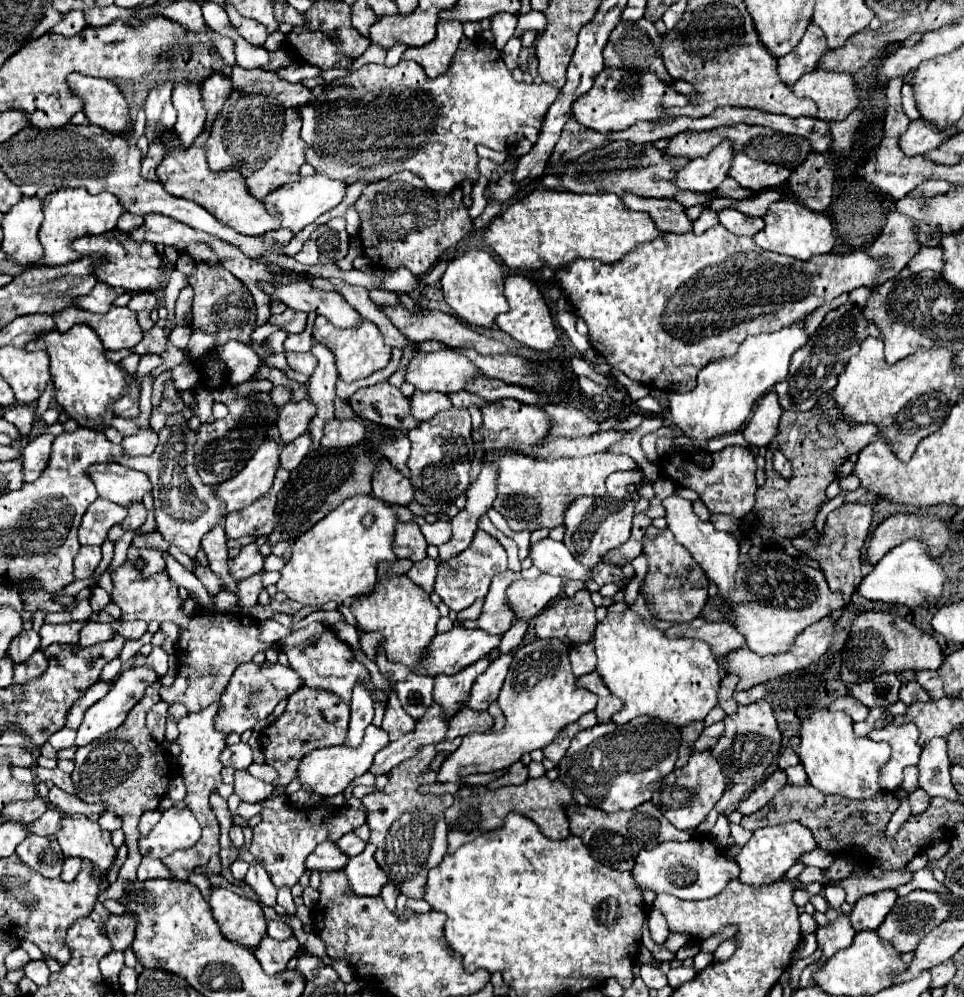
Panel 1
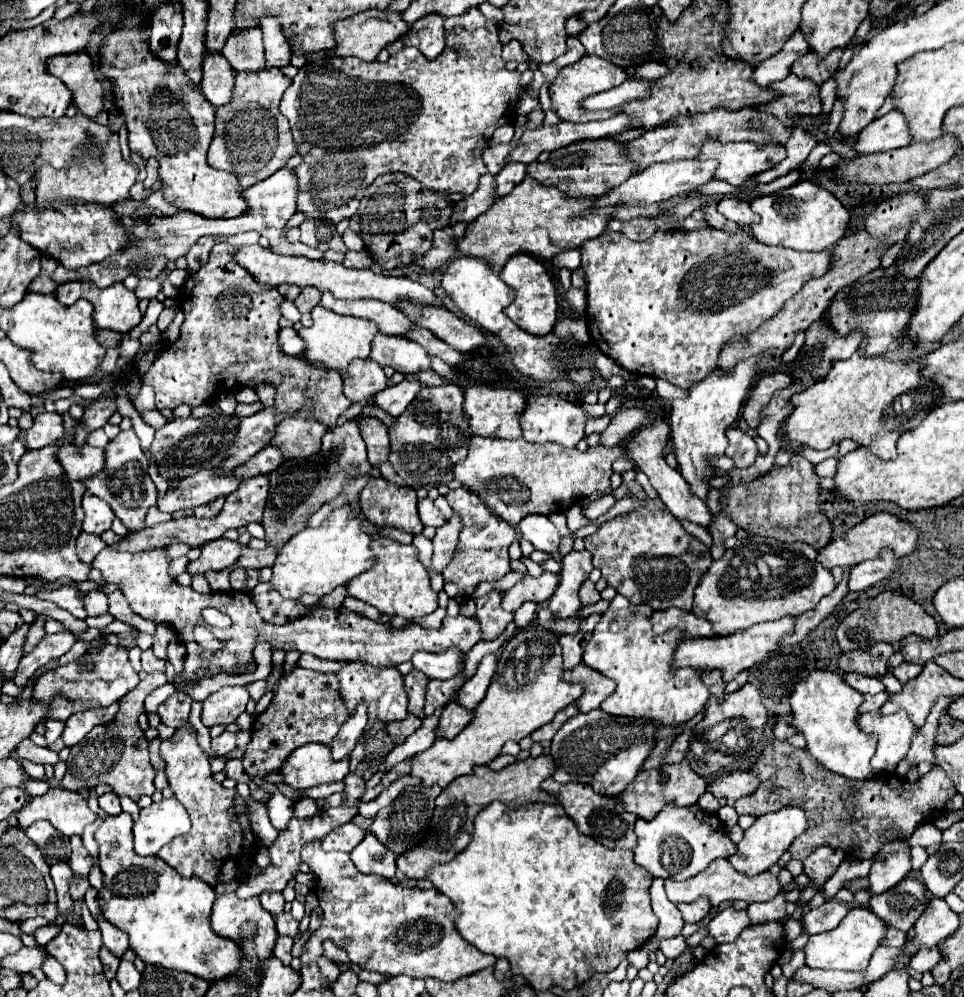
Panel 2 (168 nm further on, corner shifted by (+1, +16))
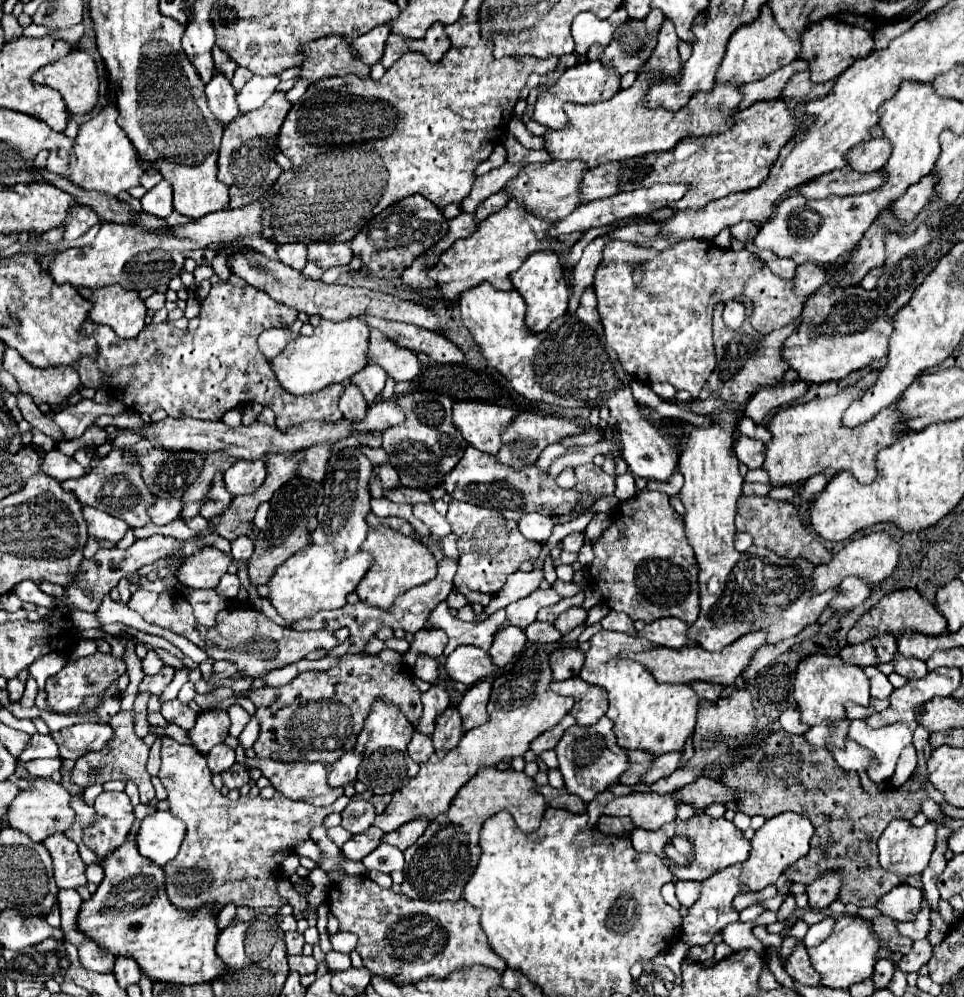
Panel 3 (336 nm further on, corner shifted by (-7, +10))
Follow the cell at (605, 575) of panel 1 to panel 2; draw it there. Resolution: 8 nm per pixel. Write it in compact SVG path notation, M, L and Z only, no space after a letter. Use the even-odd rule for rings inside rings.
M631 480L627 488L633 498L639 498L645 504L639 510L605 522L595 534L585 538L585 548L593 554L593 566L599 568L607 584L631 604L649 604L653 610L671 606L691 610L693 590L713 562L709 548L687 534L659 498L647 498L639 482Z

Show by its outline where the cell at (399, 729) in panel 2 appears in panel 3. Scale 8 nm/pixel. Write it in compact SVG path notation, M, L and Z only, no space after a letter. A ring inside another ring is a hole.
M413 732L413 738L407 746L407 752L409 756L419 764L419 762L427 762L427 758L433 754L433 742L431 742L431 736L427 734L421 734L421 732Z

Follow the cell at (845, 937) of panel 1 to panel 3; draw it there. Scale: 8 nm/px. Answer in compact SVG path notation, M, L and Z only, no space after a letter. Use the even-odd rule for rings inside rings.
M827 916L825 920L821 920L819 924L809 926L809 930L807 930L805 938L803 938L805 946L807 946L807 948L819 946L819 944L821 944L821 942L823 942L831 932L833 932L833 928L835 928L835 920L833 920L831 916Z

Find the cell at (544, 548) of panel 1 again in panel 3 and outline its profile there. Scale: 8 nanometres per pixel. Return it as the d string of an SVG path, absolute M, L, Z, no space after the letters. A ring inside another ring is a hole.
M525 514L519 520L519 530L525 538L535 540L535 542L547 542L549 536L553 534L553 520L543 516L543 514Z

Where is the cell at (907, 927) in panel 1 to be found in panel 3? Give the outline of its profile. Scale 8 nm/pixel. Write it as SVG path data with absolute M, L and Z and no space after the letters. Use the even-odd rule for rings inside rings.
M899 884L889 894L879 898L877 908L881 910L881 914L893 920L911 922L917 918L921 910L921 900L923 900L923 892L919 888L909 884Z

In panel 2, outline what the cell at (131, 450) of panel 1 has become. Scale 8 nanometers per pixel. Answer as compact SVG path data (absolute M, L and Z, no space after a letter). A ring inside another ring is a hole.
M127 430L127 432L119 432L105 446L105 468L103 468L103 472L99 472L99 476L91 476L91 478L81 480L81 482L85 484L87 492L105 500L111 506L111 510L115 512L115 516L131 532L137 532L137 530L145 528L145 524L143 524L145 514L157 502L157 490L155 490L155 484L153 484L147 468L149 468L149 462L141 450L137 434L133 430Z

